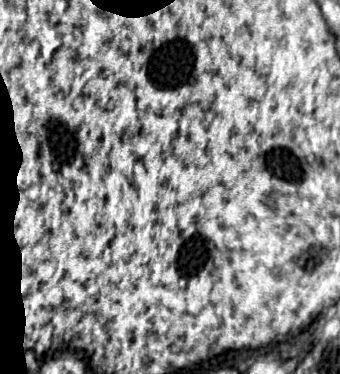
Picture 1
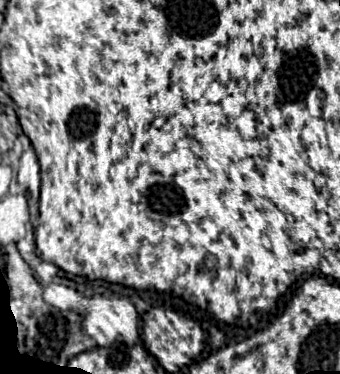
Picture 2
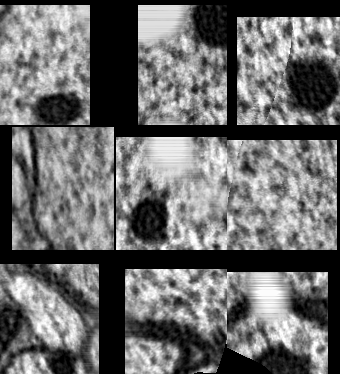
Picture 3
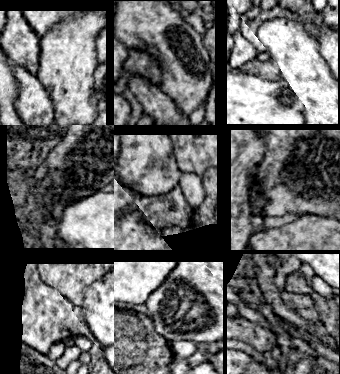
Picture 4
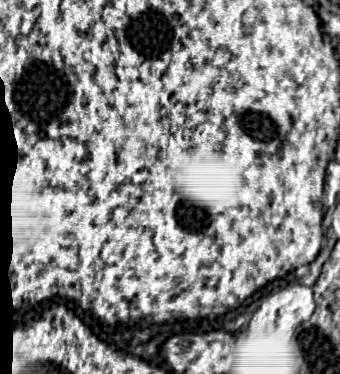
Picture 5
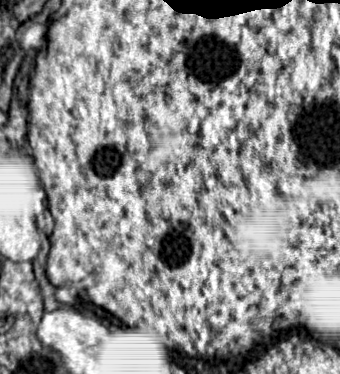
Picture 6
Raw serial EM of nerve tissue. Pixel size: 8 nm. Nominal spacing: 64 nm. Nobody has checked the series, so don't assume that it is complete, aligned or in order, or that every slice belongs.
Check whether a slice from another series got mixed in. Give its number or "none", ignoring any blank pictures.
4

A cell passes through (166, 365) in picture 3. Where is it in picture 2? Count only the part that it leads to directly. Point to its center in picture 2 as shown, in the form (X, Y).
(173, 340)

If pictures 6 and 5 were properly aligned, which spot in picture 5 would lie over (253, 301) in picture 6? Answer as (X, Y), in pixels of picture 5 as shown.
(100, 268)

